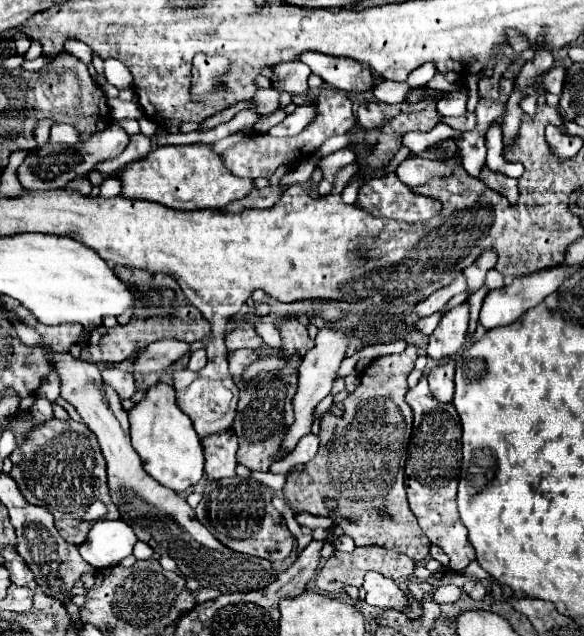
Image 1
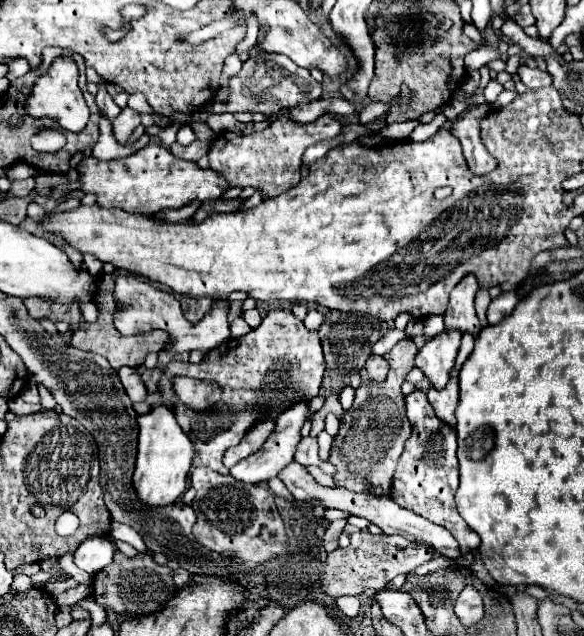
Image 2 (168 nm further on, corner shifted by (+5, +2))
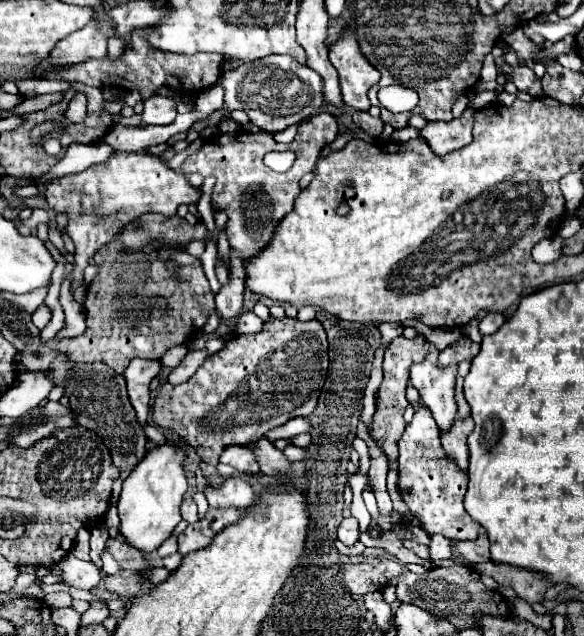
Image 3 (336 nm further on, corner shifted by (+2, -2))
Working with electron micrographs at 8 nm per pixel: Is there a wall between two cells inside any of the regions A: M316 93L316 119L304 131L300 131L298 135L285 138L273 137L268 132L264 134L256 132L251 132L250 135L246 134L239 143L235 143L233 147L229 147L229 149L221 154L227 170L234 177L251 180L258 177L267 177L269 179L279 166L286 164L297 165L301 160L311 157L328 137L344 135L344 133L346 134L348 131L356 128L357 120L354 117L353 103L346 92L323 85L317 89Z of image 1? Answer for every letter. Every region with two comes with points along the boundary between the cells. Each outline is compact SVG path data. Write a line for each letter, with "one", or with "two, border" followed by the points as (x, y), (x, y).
A: one

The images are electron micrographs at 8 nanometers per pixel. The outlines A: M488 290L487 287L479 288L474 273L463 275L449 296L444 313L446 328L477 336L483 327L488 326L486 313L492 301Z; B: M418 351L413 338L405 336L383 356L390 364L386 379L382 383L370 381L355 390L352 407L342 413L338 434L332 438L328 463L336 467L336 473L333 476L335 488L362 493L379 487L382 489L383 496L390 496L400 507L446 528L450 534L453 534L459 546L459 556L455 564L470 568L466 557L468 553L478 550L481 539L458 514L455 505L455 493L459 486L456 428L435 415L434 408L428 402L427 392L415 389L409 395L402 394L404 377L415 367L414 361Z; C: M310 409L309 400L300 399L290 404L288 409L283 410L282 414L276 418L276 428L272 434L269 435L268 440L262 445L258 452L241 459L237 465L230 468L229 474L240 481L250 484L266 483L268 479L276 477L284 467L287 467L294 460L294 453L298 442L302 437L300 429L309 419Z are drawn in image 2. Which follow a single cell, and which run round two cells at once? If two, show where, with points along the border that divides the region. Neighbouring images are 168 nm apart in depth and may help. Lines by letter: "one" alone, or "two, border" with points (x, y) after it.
A: two, border (479, 288), (474, 296), (474, 310), (482, 327)
B: two, border (405, 396), (405, 415), (411, 431), (393, 472), (390, 495)
C: one

